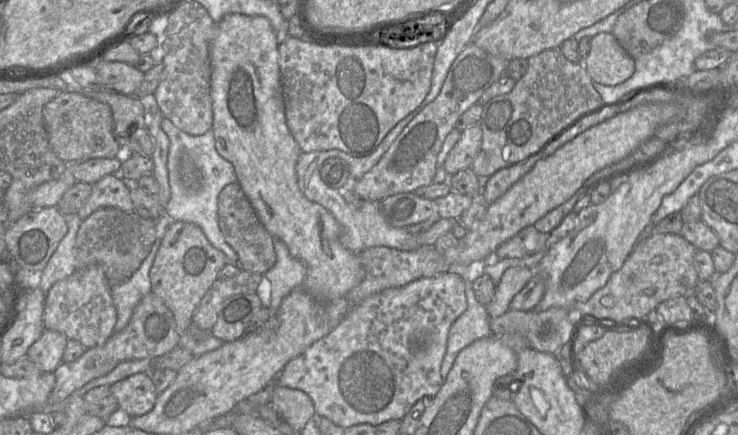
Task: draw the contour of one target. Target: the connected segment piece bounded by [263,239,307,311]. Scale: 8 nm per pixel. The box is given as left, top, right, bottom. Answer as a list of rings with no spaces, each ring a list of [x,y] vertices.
[[[274,239],[276,262],[263,274],[271,282],[270,310],[277,310],[282,300],[294,289],[302,287],[306,266],[293,258],[280,239]]]

